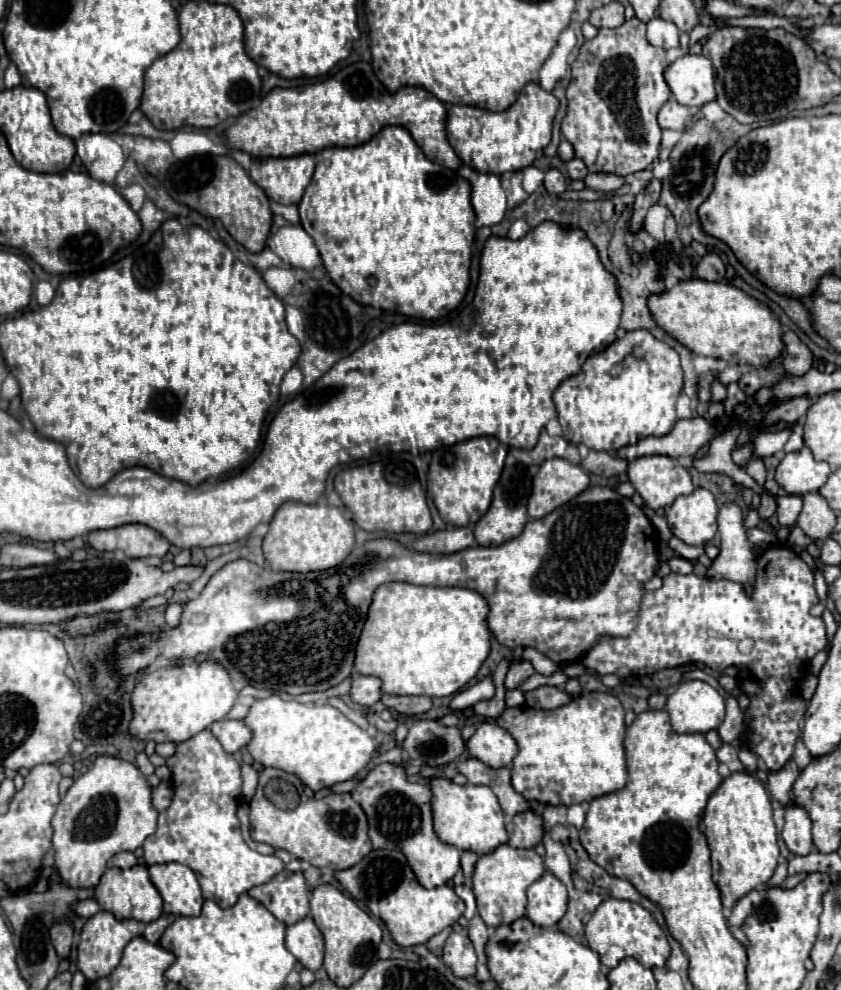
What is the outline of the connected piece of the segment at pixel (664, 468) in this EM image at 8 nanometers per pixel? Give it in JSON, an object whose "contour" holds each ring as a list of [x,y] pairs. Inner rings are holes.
{"contour":[[[641,456],[629,462],[629,482],[643,502],[651,508],[665,508],[681,494],[693,492],[693,482],[687,472],[671,456]]]}

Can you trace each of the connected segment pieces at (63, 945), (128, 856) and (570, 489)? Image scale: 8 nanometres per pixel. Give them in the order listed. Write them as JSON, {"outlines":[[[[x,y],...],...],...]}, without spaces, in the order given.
{"outlines":[[[[55,922],[51,928],[51,942],[59,954],[59,958],[69,958],[71,946],[73,946],[73,928],[65,922]]],[[[121,852],[121,854],[115,854],[111,860],[115,860],[115,867],[118,868],[131,868],[133,864],[137,864],[137,858],[133,852]]],[[[563,458],[545,460],[533,478],[533,492],[529,498],[529,516],[543,518],[561,504],[579,496],[589,486],[589,474],[573,462]]]]}

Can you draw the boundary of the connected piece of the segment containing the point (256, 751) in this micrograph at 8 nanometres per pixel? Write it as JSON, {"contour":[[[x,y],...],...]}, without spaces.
{"contour":[[[273,692],[269,698],[255,700],[243,722],[253,732],[247,750],[257,764],[295,774],[305,786],[317,792],[325,786],[345,782],[365,768],[375,754],[375,738],[343,712],[327,706],[326,700],[342,696],[330,696],[331,692],[303,694],[307,694],[303,700],[295,700],[295,696],[284,692]]]}

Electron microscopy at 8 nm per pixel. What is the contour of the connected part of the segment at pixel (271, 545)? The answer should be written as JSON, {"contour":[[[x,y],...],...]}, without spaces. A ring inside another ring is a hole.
{"contour":[[[285,502],[269,522],[269,532],[263,538],[263,554],[271,570],[283,572],[317,572],[339,566],[353,550],[353,522],[343,512],[327,504]]]}

